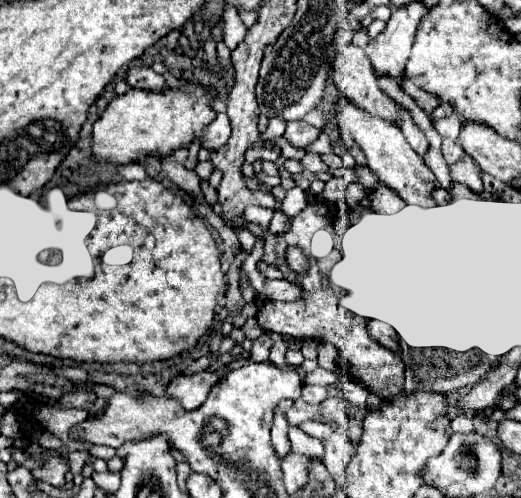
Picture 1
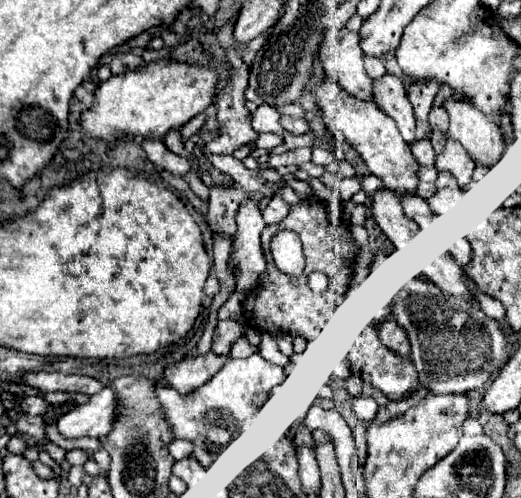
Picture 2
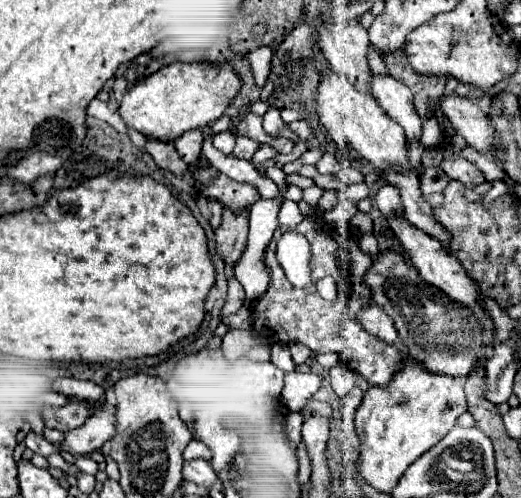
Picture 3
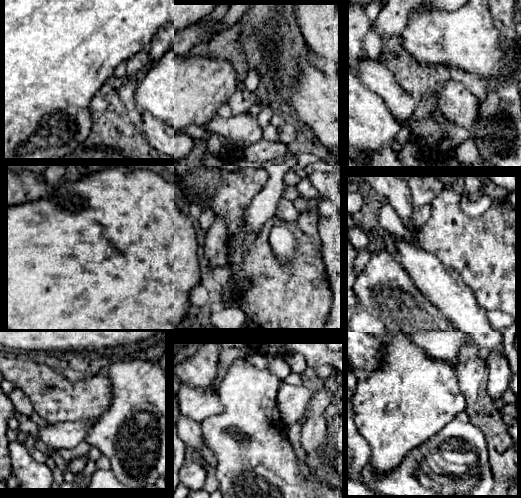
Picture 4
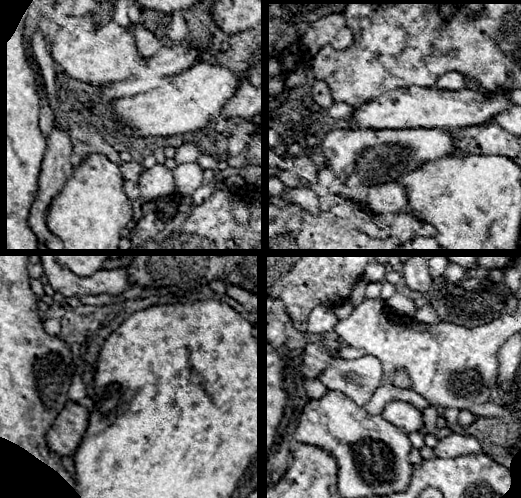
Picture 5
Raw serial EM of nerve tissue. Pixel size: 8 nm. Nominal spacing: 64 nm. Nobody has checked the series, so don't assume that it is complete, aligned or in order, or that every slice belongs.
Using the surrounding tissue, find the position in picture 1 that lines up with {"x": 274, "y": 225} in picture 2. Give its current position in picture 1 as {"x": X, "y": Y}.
{"x": 283, "y": 232}

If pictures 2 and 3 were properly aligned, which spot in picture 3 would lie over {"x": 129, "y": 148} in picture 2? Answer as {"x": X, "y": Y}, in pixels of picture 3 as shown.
{"x": 141, "y": 158}

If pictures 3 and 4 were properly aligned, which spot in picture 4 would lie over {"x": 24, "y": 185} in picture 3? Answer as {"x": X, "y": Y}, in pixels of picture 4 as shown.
{"x": 32, "y": 182}

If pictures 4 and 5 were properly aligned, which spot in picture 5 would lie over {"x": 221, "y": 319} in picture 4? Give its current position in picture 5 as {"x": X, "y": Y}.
{"x": 311, "y": 323}

